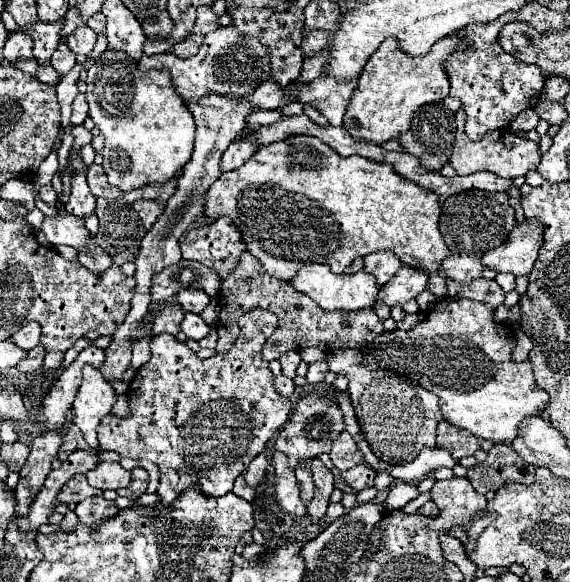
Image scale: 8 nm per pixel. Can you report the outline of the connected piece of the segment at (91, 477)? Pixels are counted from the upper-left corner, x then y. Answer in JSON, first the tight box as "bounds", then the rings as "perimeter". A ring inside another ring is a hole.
{"bounds":[85,462,131,490],"perimeter":[[[99,462],[85,476],[87,476],[89,484],[99,488],[99,490],[125,488],[129,484],[129,480],[131,480],[131,472],[125,470],[119,462]]]}

